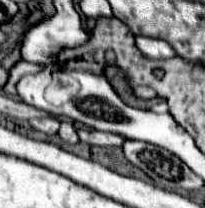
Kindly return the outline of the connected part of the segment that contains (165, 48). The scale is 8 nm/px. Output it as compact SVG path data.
M137 37L135 45L143 53L143 57L149 57L149 59L167 59L167 57L175 55L175 51L171 49L171 45L165 43L165 41L161 41L161 39Z

